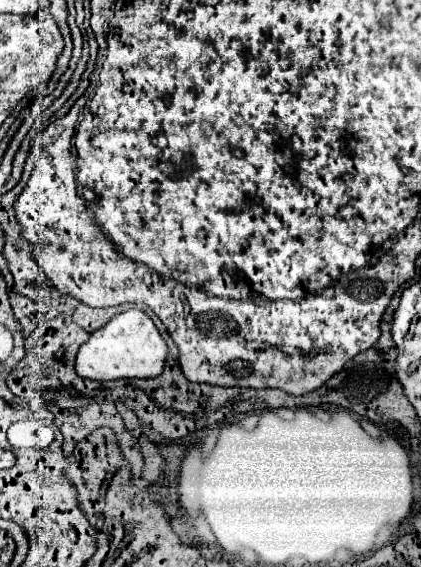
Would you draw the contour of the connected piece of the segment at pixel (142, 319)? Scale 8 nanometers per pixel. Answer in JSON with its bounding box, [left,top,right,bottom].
[76,309,166,381]

